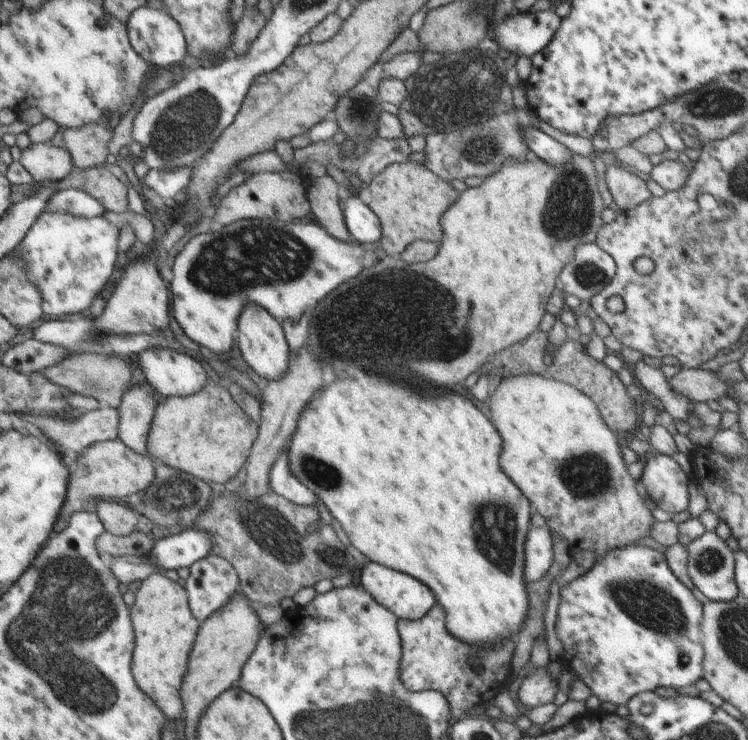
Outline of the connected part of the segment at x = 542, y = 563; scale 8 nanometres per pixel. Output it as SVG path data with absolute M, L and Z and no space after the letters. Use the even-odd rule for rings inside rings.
M529 526L524 551L523 577L527 583L540 580L552 566L554 542L547 526Z

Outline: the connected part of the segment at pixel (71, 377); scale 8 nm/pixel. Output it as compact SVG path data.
M76 353L65 357L62 362L43 369L44 373L54 384L78 395L92 396L102 405L118 410L122 397L135 387L132 384L132 372L127 359L118 355L100 353Z

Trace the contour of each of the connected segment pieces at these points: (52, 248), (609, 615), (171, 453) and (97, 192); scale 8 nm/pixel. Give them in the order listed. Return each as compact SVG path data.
M42 212L36 222L30 227L21 243L10 253L16 253L21 260L23 273L41 290L43 311L48 316L62 316L62 314L76 313L90 308L102 288L113 279L114 262L117 256L117 226L109 224L102 217L87 219L75 217L68 213Z
M637 545L609 550L589 571L559 592L555 631L564 651L560 660L601 702L624 706L633 696L654 691L659 686L682 688L703 678L700 628L703 604L674 576L664 553Z
M214 381L190 396L165 397L155 408L147 436L149 455L217 488L244 466L259 425L236 404L230 391Z
M105 166L89 169L75 168L61 181L55 182L58 191L64 189L76 189L92 198L95 198L103 210L110 212L126 212L129 208L128 189L116 174L112 174Z

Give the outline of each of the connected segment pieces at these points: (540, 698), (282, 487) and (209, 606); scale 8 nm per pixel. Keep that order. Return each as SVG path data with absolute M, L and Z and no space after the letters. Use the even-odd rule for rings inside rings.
M547 668L540 669L522 681L518 689L518 703L528 709L553 703L558 690L558 681L551 678Z
M287 446L271 468L269 482L277 495L284 496L297 505L316 508L319 498L295 478L287 461Z
M208 554L189 568L185 589L191 613L199 623L241 591L239 576L225 558Z

